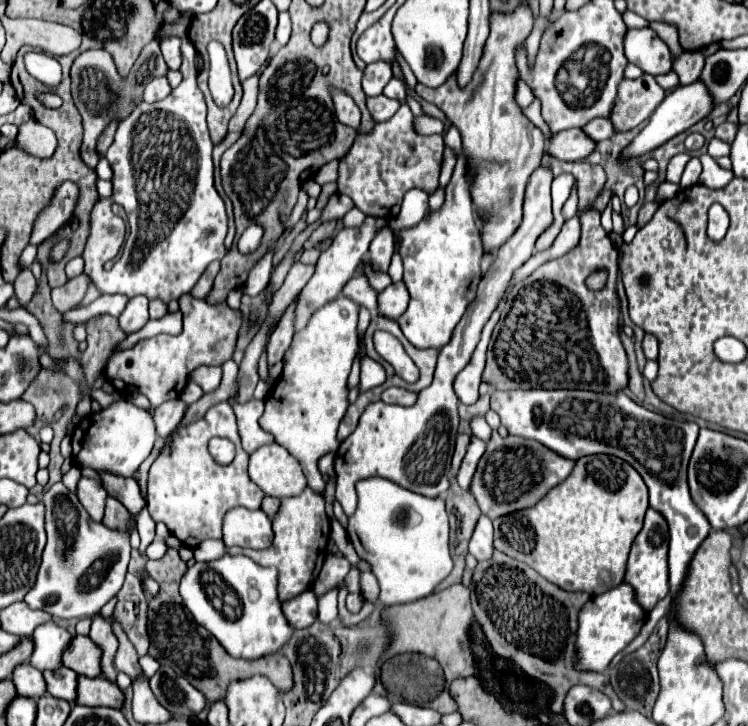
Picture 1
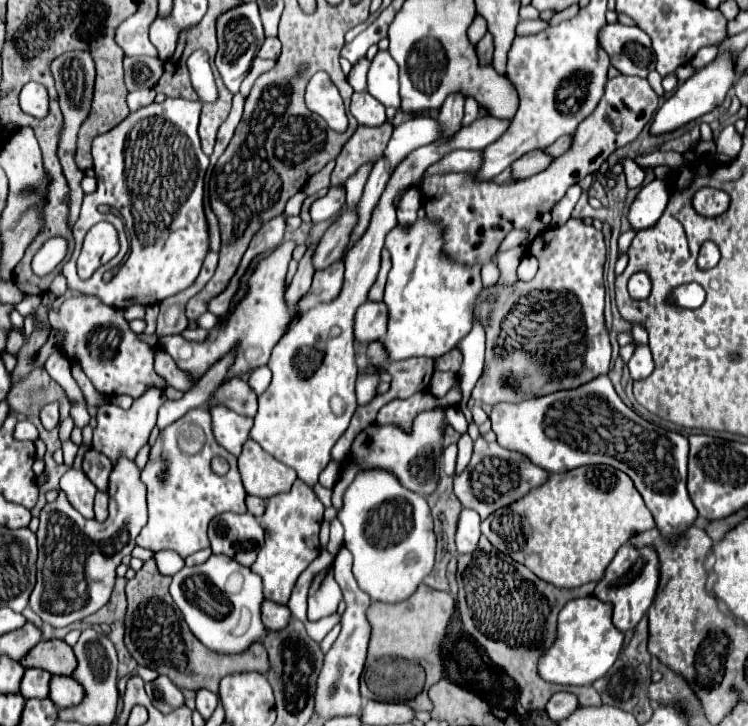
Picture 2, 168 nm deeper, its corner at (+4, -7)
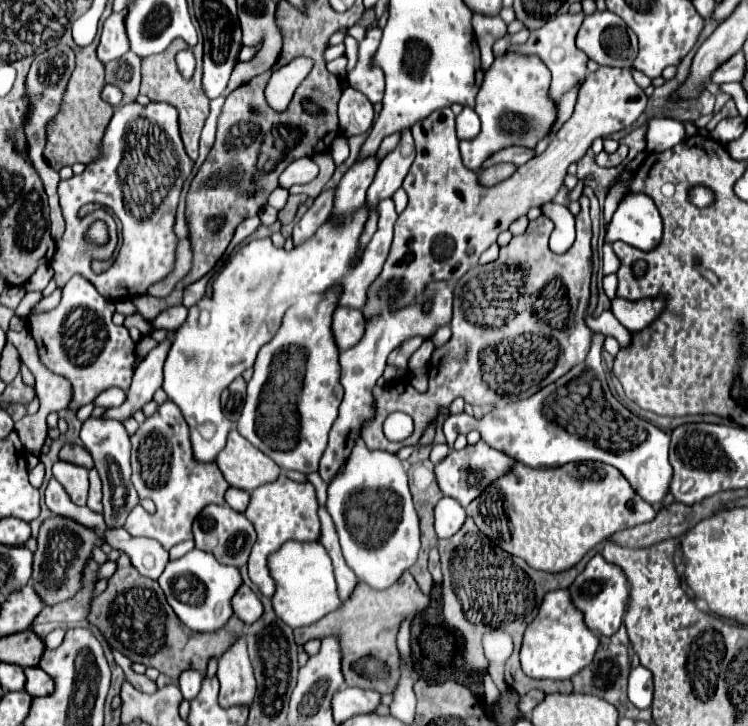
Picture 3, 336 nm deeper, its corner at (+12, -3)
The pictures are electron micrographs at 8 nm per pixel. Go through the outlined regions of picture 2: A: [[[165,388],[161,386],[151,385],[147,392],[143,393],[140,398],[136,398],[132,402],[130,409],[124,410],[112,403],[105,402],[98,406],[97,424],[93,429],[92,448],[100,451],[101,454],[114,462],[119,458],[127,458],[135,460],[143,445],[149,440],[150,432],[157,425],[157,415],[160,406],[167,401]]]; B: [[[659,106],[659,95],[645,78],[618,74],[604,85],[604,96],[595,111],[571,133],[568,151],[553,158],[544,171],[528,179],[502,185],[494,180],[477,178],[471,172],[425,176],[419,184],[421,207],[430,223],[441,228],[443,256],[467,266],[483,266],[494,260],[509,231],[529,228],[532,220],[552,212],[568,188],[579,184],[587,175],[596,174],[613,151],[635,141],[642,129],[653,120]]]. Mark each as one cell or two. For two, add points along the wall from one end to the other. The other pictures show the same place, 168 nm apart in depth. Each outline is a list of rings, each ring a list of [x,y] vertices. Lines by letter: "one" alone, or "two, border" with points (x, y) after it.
A: one
B: one

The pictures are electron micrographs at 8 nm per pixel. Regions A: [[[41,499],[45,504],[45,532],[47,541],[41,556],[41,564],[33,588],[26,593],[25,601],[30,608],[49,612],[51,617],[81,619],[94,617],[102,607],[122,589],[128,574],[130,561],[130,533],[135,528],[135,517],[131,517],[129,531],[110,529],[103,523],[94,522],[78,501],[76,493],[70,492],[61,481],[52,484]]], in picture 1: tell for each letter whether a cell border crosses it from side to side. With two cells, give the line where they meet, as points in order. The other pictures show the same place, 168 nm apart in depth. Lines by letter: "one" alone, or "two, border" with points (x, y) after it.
A: one

